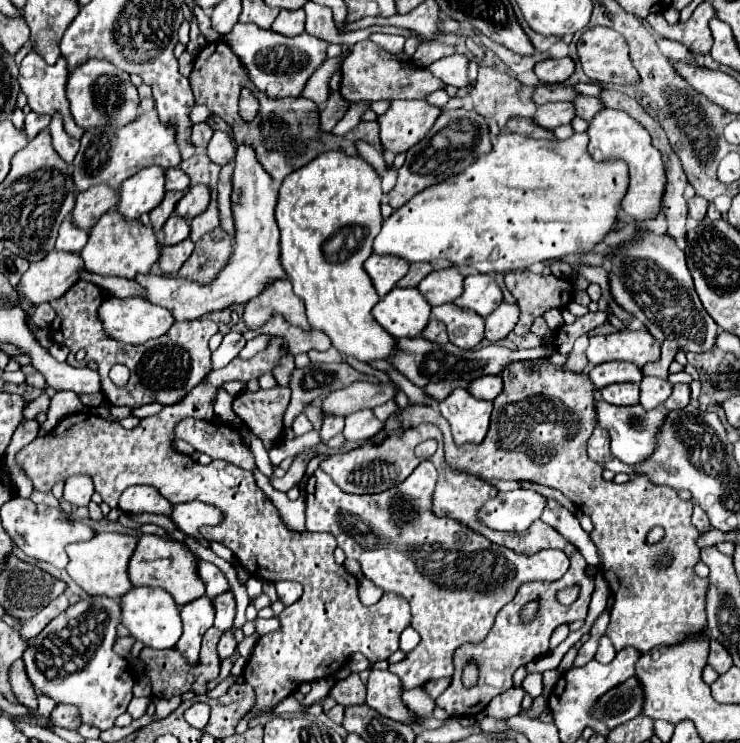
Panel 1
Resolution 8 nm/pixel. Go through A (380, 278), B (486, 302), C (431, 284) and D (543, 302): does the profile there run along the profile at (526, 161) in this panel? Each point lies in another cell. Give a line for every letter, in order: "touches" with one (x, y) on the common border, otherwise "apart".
A: touches (393, 255)
B: touches (480, 273)
C: touches (457, 266)
D: touches (518, 270)

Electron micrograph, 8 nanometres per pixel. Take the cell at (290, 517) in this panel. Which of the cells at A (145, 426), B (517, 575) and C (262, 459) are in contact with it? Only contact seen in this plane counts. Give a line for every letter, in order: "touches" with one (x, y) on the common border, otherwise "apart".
A: touches (274, 506)
B: touches (305, 511)
C: touches (262, 473)

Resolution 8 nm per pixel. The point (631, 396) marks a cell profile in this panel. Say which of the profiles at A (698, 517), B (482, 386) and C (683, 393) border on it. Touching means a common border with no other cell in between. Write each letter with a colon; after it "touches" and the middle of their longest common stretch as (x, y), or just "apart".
A: apart
B: apart
C: apart

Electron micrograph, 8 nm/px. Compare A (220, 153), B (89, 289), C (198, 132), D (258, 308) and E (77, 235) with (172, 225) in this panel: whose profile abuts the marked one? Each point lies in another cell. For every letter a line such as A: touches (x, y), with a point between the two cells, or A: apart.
A: apart
B: apart
C: apart
D: apart
E: apart

